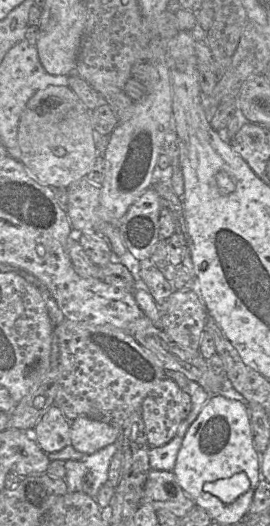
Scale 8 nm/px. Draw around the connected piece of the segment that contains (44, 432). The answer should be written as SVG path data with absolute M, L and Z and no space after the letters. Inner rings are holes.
M54 404L32 429L32 437L47 454L60 451L71 445L71 421Z

